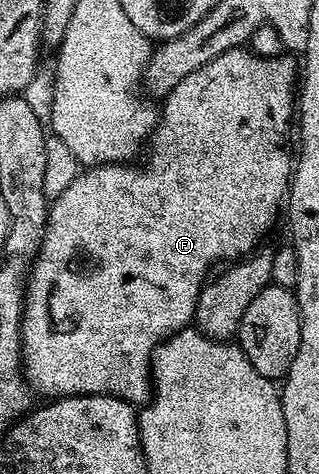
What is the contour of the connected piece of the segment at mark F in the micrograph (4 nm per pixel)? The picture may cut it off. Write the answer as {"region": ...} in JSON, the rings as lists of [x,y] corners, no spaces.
{"region":[[[238,48],[223,52],[223,56],[215,56],[215,60],[211,60],[207,64],[203,64],[203,68],[199,68],[195,72],[191,72],[191,76],[186,76],[184,80],[179,80],[179,84],[175,84],[175,88],[160,103],[159,117],[157,127],[153,129],[153,133],[147,143],[147,153],[144,155],[145,163],[142,166],[133,166],[137,164],[122,164],[119,162],[109,162],[106,166],[91,166],[84,172],[78,173],[77,179],[68,186],[62,194],[56,195],[52,199],[49,207],[49,221],[45,227],[45,235],[41,237],[41,247],[37,249],[37,257],[32,263],[31,269],[27,275],[27,289],[25,291],[25,312],[21,316],[21,360],[23,363],[23,373],[26,382],[34,391],[37,390],[49,400],[59,398],[73,398],[77,394],[106,394],[112,398],[121,398],[130,404],[148,403],[153,397],[153,354],[157,351],[157,347],[161,345],[165,339],[170,338],[173,334],[177,334],[180,330],[186,329],[194,321],[197,313],[197,301],[201,295],[201,289],[205,287],[207,279],[210,277],[212,268],[216,262],[220,264],[229,264],[234,260],[240,260],[256,251],[262,245],[261,242],[269,234],[269,229],[277,222],[277,213],[282,213],[283,203],[286,201],[291,179],[295,169],[295,154],[289,151],[289,129],[295,126],[295,91],[299,86],[299,62],[296,57],[285,56],[289,58],[280,58],[274,56],[264,58],[259,54],[254,54],[252,49]]]}

